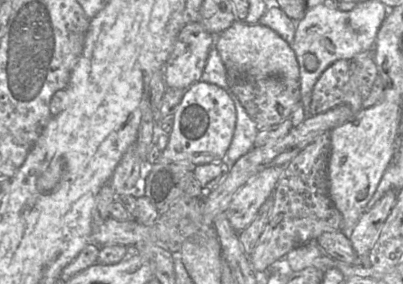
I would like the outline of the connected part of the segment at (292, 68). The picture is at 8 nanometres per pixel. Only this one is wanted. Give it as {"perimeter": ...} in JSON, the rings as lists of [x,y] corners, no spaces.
{"perimeter":[[[236,20],[223,31],[215,41],[215,48],[231,78],[255,79],[281,77],[298,80],[299,65],[291,45],[282,39],[270,27]]]}

